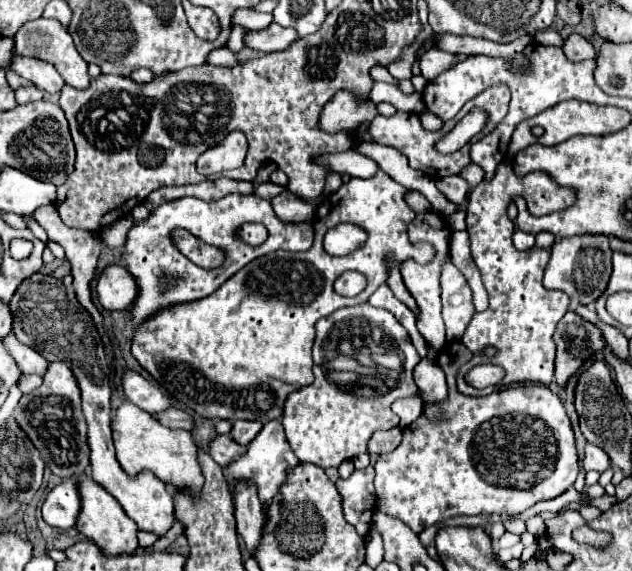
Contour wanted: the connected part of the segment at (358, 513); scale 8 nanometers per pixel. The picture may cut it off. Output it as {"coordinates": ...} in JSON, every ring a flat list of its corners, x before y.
{"coordinates":[[374,466,354,470,346,480,338,480,336,488,342,496,342,510,346,522,350,522,360,536,368,534,372,516,376,512,376,490,374,490]]}

